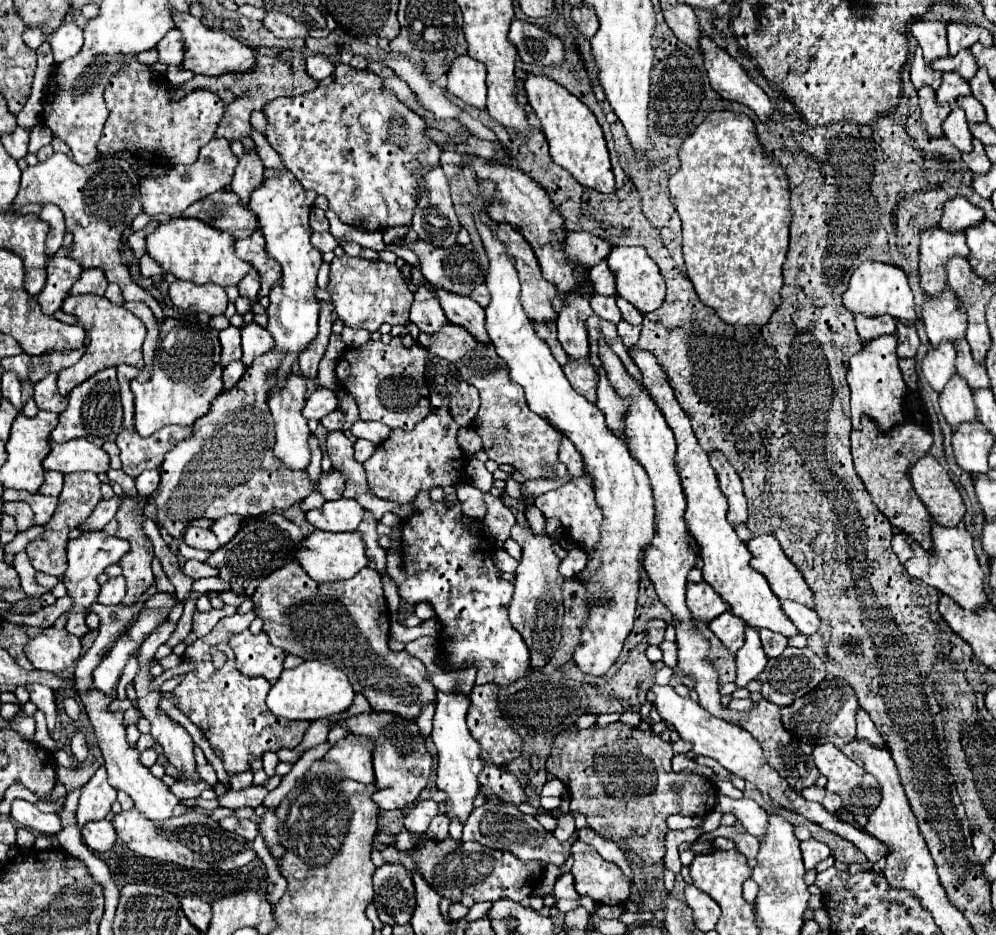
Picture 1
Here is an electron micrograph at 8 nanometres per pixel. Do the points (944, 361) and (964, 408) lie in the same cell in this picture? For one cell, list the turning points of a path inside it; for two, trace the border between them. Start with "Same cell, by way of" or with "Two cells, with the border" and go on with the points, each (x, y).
Two cells, with the border (940, 394), (944, 392), (945, 386), (948, 384), (948, 381), (955, 374), (957, 374)

